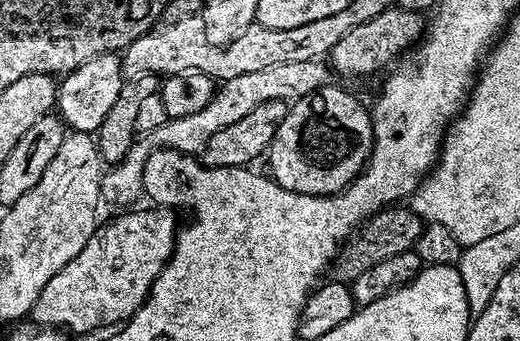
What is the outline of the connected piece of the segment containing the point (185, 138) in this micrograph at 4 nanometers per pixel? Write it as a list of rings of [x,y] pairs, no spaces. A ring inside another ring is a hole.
[[[324,59],[314,61],[290,61],[286,65],[270,65],[266,69],[258,69],[255,73],[242,73],[242,77],[225,79],[217,86],[216,96],[198,113],[190,113],[190,117],[169,119],[158,129],[150,132],[150,138],[140,137],[132,144],[120,163],[113,163],[100,176],[100,197],[105,204],[113,203],[116,209],[128,209],[136,198],[144,195],[144,162],[154,148],[169,147],[182,151],[186,155],[195,156],[204,150],[206,141],[218,133],[218,129],[226,129],[226,125],[234,125],[234,121],[242,121],[246,113],[258,109],[271,99],[295,101],[303,95],[314,93],[320,87],[329,86],[334,75]],[[152,139],[152,143],[150,140]]]

